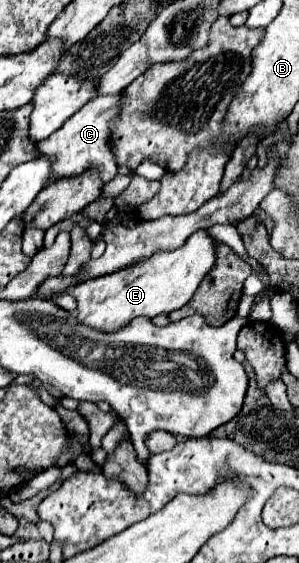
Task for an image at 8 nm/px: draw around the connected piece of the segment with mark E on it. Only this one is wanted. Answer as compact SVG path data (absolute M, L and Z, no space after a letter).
M197 230L197 232L193 232L193 234L191 234L191 236L189 236L189 238L187 238L187 242L185 242L185 244L183 244L183 246L179 246L179 248L175 248L175 250L159 250L159 252L155 252L155 254L153 254L153 256L149 256L149 258L145 258L145 260L141 260L141 262L135 262L135 264L131 264L131 266L125 266L125 268L121 268L121 270L117 270L117 272L111 272L111 274L105 274L105 276L99 276L99 278L91 278L91 280L87 280L87 282L81 282L81 284L77 284L77 285L76 285L76 286L73 286L73 288L67 288L67 289L66 289L66 290L65 290L65 291L64 291L64 292L62 292L62 293L60 293L60 294L56 294L56 295L55 295L55 296L54 296L54 297L53 297L53 300L55 300L55 299L56 299L56 298L57 298L57 297L58 297L58 296L60 296L60 295L61 295L61 294L63 294L63 293L69 293L69 294L71 294L71 296L75 296L75 298L77 298L77 318L79 318L79 322L83 322L83 324L87 324L87 326L91 326L91 328L99 328L99 330L117 330L117 328L119 328L119 326L123 326L123 324L127 324L127 320L131 320L131 318L135 318L135 316L147 316L147 318L153 318L153 316L157 316L157 314L161 314L161 312L165 312L165 314L169 314L169 312L171 312L171 310L177 310L177 308L181 308L181 306L185 306L185 304L187 304L187 302L189 302L189 300L191 300L191 298L193 298L193 294L195 294L195 290L197 290L197 288L199 288L199 284L201 284L201 282L203 282L203 278L205 278L205 276L207 276L207 272L209 272L209 270L211 270L211 268L213 268L213 266L215 266L215 262L217 262L217 242L215 242L215 240L213 240L213 238L211 238L211 234L209 234L209 232L207 232L207 230Z

